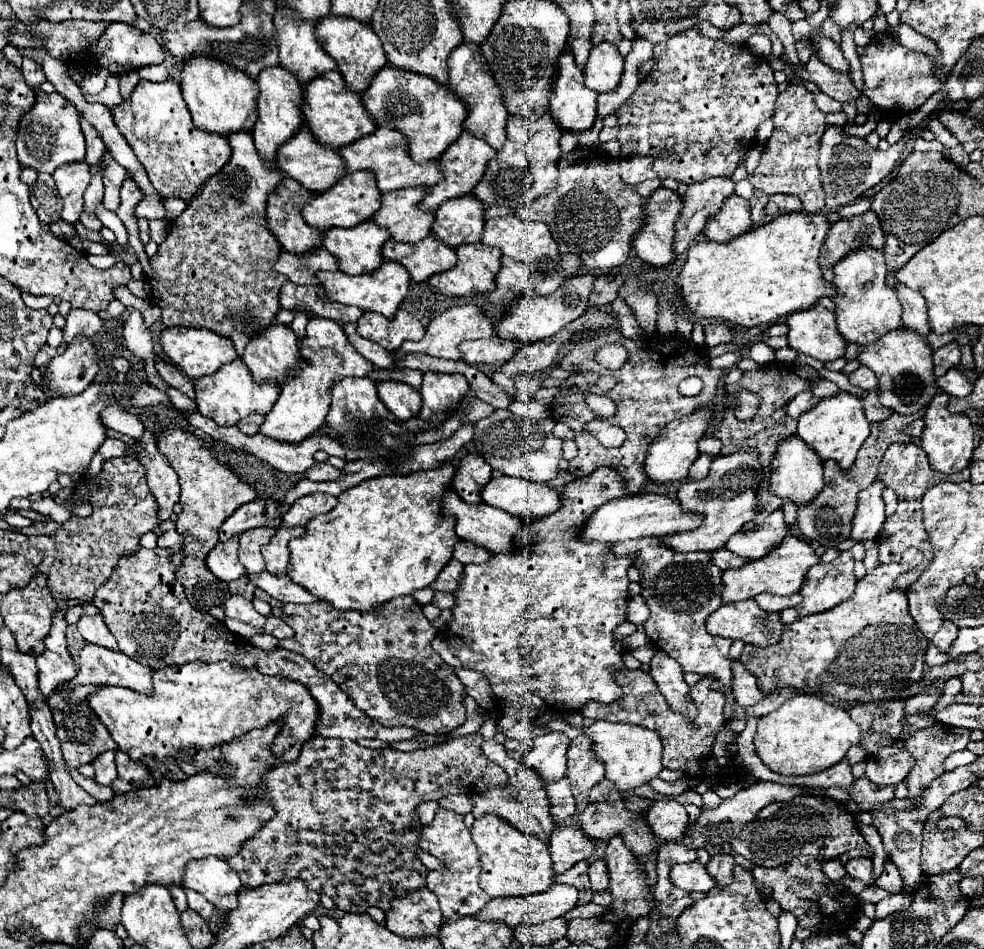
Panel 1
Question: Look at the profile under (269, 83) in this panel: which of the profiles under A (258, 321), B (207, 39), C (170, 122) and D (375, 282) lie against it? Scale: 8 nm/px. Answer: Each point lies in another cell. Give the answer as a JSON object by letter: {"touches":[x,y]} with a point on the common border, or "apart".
{"A":{"touches":[258,153]},"B":{"touches":[265,68]},"C":"apart","D":"apart"}

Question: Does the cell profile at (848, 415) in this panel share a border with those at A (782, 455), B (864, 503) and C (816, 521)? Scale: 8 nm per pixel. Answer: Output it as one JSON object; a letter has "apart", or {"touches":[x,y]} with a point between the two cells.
{"A":{"touches":[809,445]},"B":"apart","C":{"touches":[856,453]}}

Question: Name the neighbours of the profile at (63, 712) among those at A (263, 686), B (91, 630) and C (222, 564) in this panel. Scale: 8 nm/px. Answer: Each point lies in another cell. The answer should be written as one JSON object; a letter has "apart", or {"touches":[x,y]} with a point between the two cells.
{"A":{"touches":[98,719]},"B":"apart","C":"apart"}

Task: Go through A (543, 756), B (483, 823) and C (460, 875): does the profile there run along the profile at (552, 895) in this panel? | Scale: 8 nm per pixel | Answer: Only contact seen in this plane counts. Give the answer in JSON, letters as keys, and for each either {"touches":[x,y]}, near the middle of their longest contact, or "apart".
{"A":"apart","B":{"touches":[524,896]},"C":{"touches":[482,907]}}

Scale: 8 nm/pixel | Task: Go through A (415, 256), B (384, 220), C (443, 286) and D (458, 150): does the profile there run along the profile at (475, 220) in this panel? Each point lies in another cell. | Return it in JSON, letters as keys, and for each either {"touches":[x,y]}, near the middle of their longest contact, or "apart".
{"A":{"touches":[441,240]},"B":{"touches":[433,222]},"C":{"touches":[468,243]},"D":{"touches":[452,198]}}

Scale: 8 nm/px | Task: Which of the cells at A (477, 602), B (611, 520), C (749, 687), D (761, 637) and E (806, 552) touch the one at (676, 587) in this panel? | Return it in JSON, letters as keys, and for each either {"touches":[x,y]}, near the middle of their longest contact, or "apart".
{"A":{"touches":[622,555]},"B":{"touches":[637,538]},"C":{"touches":[731,674]},"D":{"touches":[712,633]},"E":{"touches":[723,587]}}

